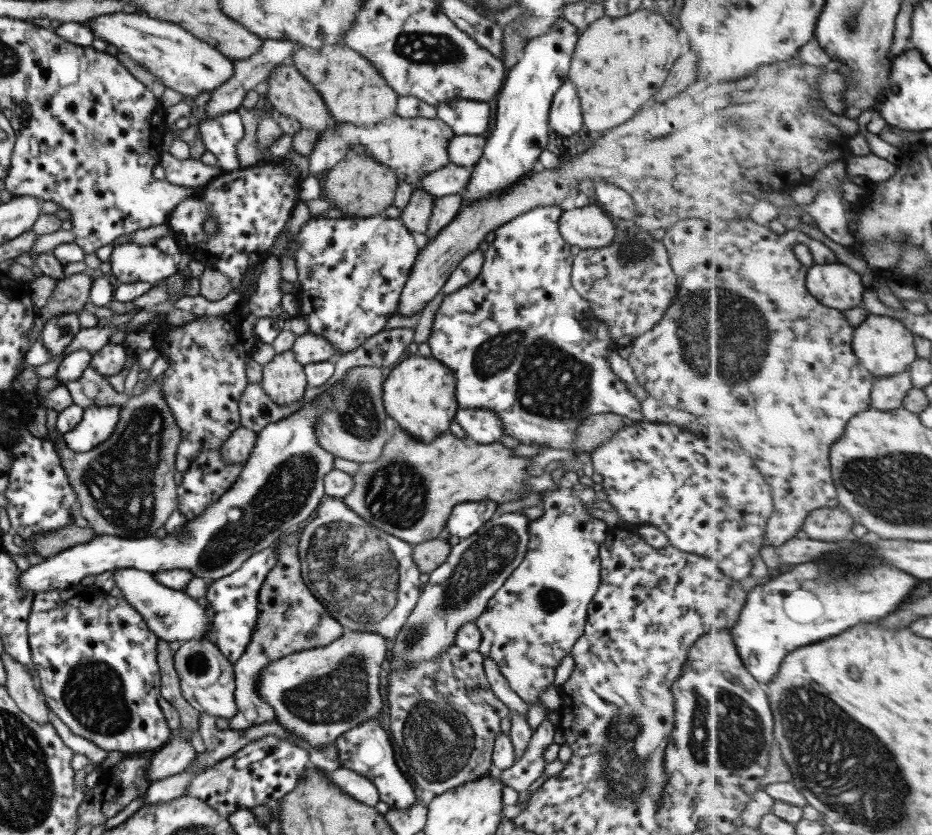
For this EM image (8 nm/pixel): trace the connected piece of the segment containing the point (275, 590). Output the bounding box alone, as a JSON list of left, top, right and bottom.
[228,528,345,730]

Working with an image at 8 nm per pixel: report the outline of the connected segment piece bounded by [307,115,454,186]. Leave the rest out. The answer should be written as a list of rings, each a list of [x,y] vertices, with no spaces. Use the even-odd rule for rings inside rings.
[[[393,115],[388,120],[371,126],[352,126],[349,123],[339,123],[338,126],[318,135],[307,160],[308,173],[321,174],[334,168],[341,155],[349,146],[361,146],[365,154],[375,162],[393,170],[399,182],[417,185],[423,175],[439,170],[449,163],[447,145],[453,137],[451,130],[439,118],[399,118]]]

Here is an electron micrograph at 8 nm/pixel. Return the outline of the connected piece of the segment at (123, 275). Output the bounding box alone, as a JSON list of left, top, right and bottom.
[109,244,178,283]

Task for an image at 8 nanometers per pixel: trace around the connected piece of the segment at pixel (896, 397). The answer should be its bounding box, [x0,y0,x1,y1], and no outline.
[871,366,914,411]

